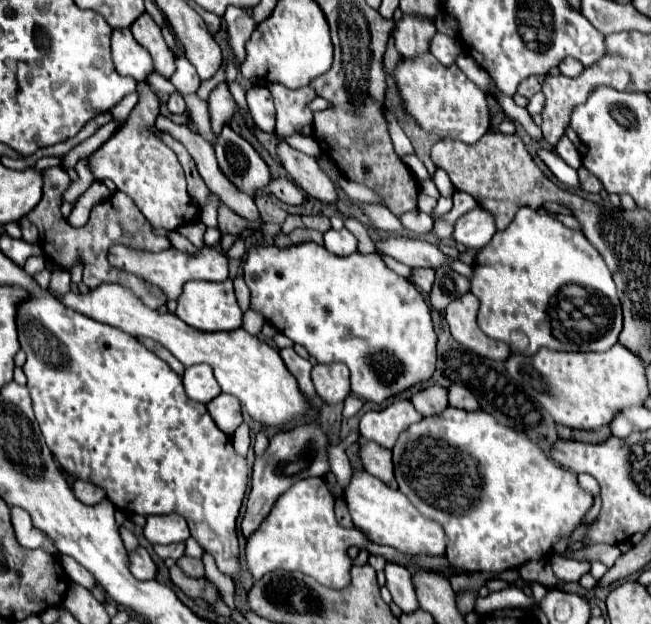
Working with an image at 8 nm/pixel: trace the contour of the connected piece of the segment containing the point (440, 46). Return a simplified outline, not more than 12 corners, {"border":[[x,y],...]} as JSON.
{"border":[[436,33],[430,51],[444,67],[462,53],[452,37]]}

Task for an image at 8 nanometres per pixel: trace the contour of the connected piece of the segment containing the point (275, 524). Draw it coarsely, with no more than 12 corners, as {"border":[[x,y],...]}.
{"border":[[324,477],[294,483],[248,537],[254,579],[284,569],[350,585],[348,547],[406,563],[342,527]]}

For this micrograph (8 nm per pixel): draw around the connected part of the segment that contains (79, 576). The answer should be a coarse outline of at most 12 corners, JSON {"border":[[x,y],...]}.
{"border":[[60,555],[66,575],[74,583],[92,589],[94,575],[68,555]]}

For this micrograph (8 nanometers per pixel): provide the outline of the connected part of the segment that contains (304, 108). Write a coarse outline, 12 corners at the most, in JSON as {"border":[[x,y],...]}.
{"border":[[268,85],[274,105],[278,135],[296,133],[312,123],[308,103],[316,99],[310,87],[288,89]]}

